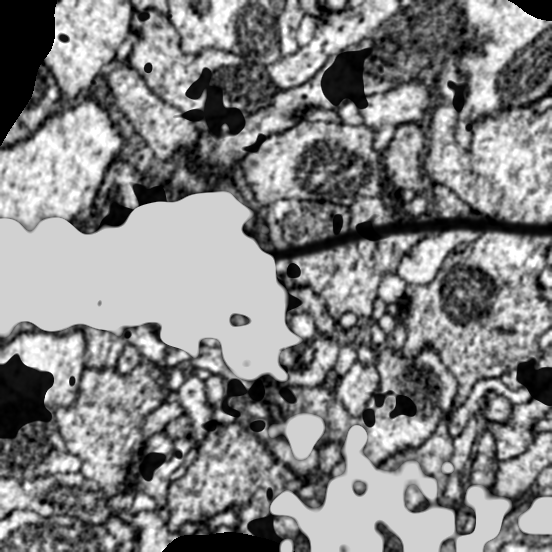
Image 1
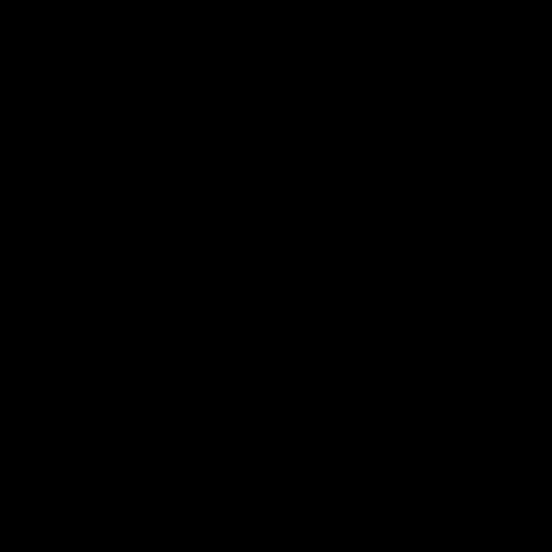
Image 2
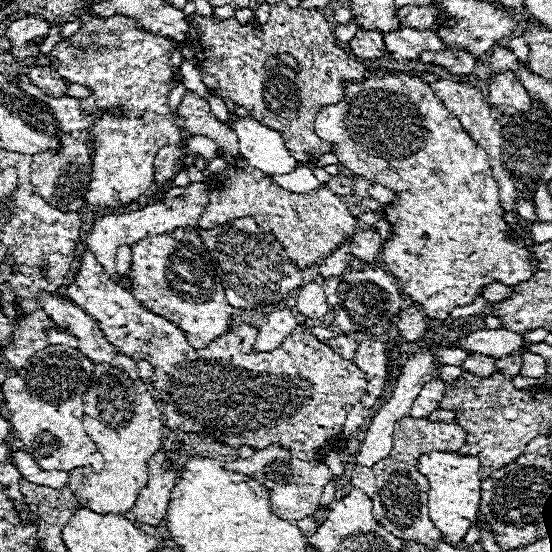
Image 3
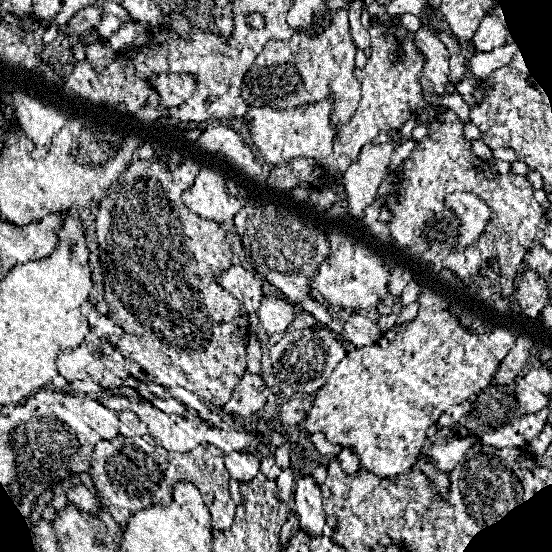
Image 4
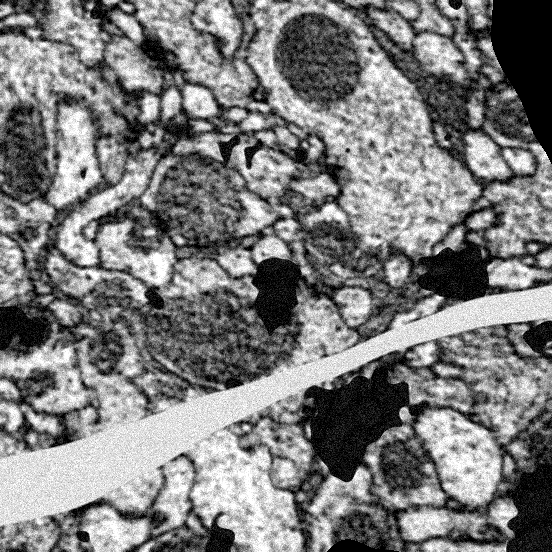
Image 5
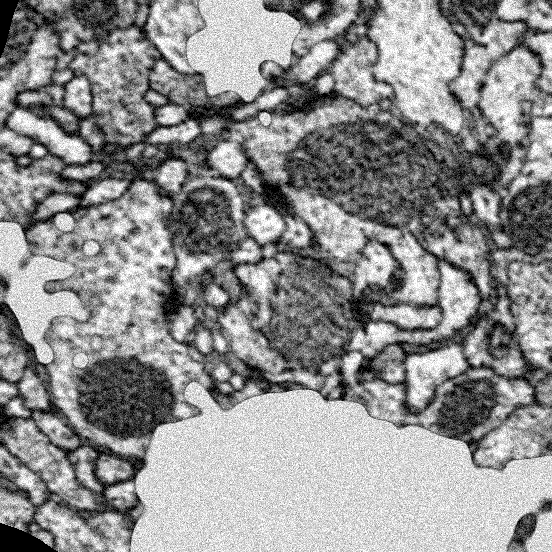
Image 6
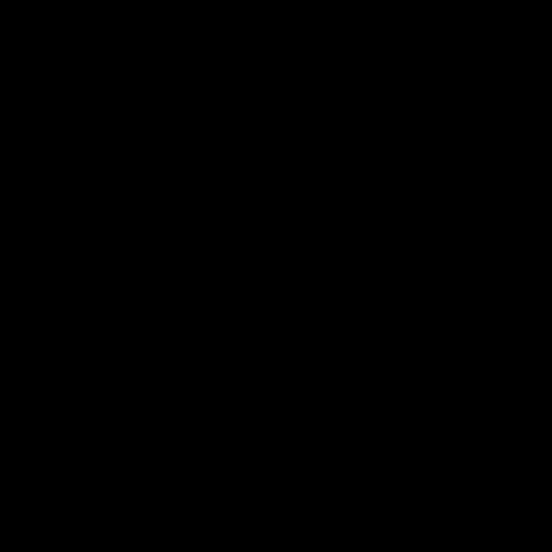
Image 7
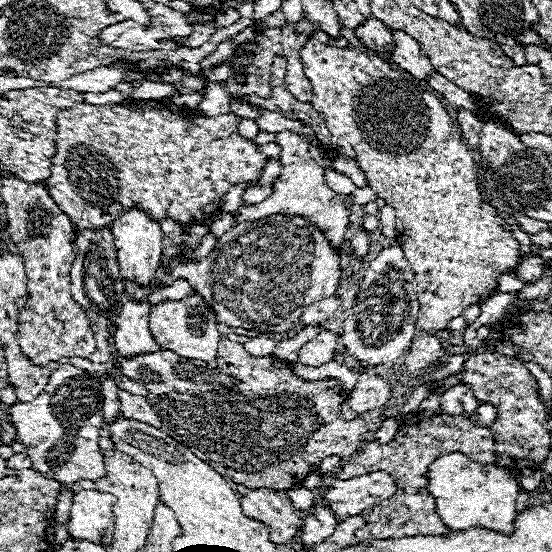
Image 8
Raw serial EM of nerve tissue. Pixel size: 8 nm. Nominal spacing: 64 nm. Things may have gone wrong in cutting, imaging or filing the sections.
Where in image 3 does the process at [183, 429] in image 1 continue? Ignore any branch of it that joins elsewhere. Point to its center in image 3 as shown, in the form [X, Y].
[510, 365]

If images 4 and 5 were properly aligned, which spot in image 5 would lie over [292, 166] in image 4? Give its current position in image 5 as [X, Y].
[105, 148]

